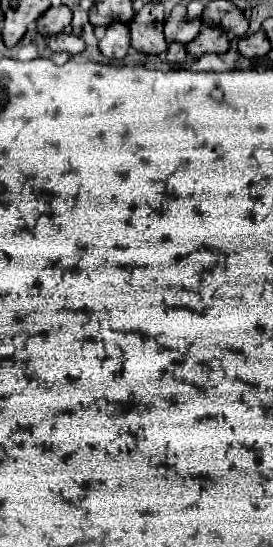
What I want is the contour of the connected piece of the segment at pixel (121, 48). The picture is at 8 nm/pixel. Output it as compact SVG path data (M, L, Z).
M112 23L100 41L100 51L108 59L124 59L130 47L130 29L126 23Z

